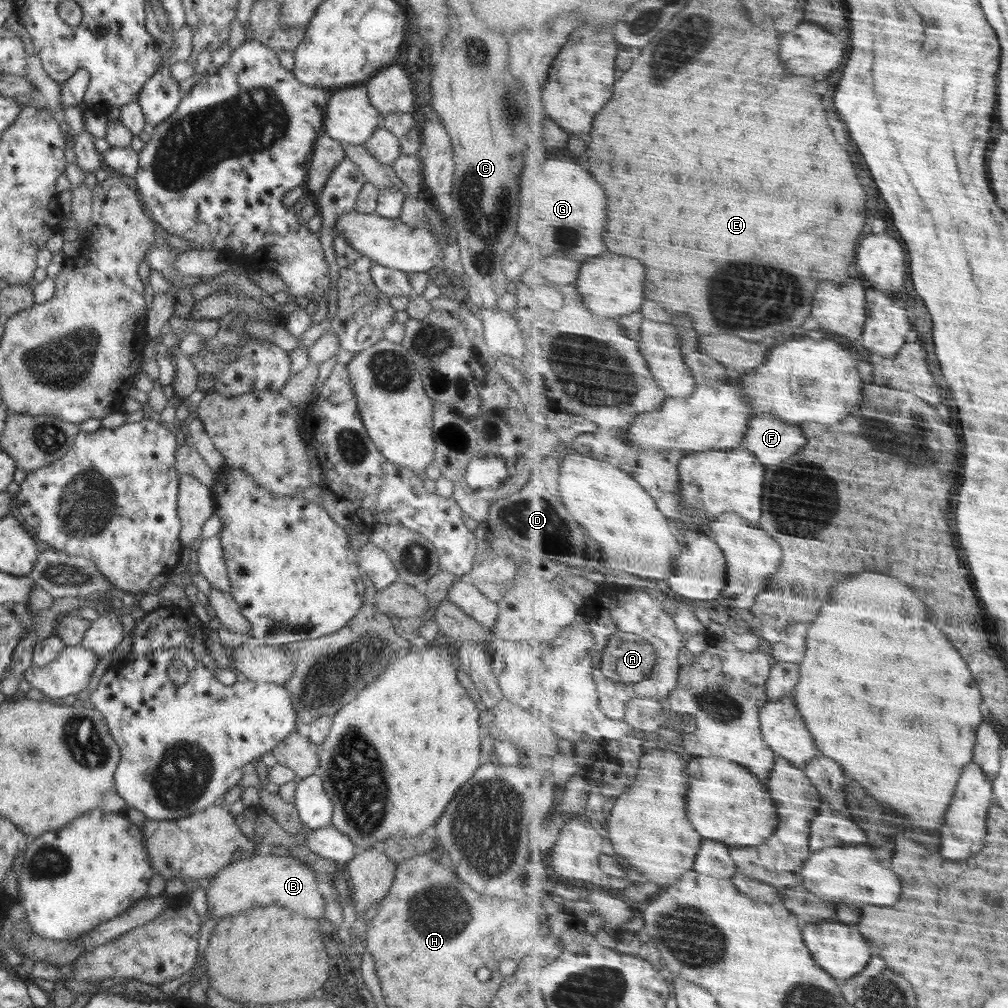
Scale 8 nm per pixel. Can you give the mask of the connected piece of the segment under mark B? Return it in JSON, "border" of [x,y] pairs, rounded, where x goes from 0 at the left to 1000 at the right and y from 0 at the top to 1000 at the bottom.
{"border":[[[264,845],[246,847],[238,854],[219,861],[208,873],[207,880],[202,882],[205,903],[216,913],[220,909],[269,897],[286,900],[302,911],[322,911],[321,886],[315,882],[313,864],[290,849],[273,849]]]}

